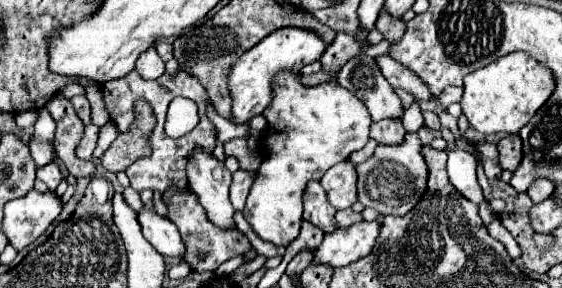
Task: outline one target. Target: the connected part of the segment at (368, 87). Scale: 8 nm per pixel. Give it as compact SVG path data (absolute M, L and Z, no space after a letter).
M358 54L356 58L348 60L338 74L338 84L368 104L368 112L372 114L374 122L384 118L402 118L404 114L402 102L382 76L374 58Z

